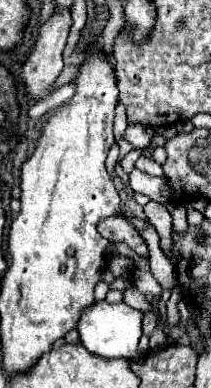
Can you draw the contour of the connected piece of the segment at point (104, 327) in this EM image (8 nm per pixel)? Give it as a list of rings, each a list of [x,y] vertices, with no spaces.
[[[106,300],[92,304],[82,312],[78,322],[80,342],[86,346],[88,352],[104,356],[104,358],[138,358],[138,340],[142,336],[142,320],[144,312],[130,308],[124,302],[108,304]]]

